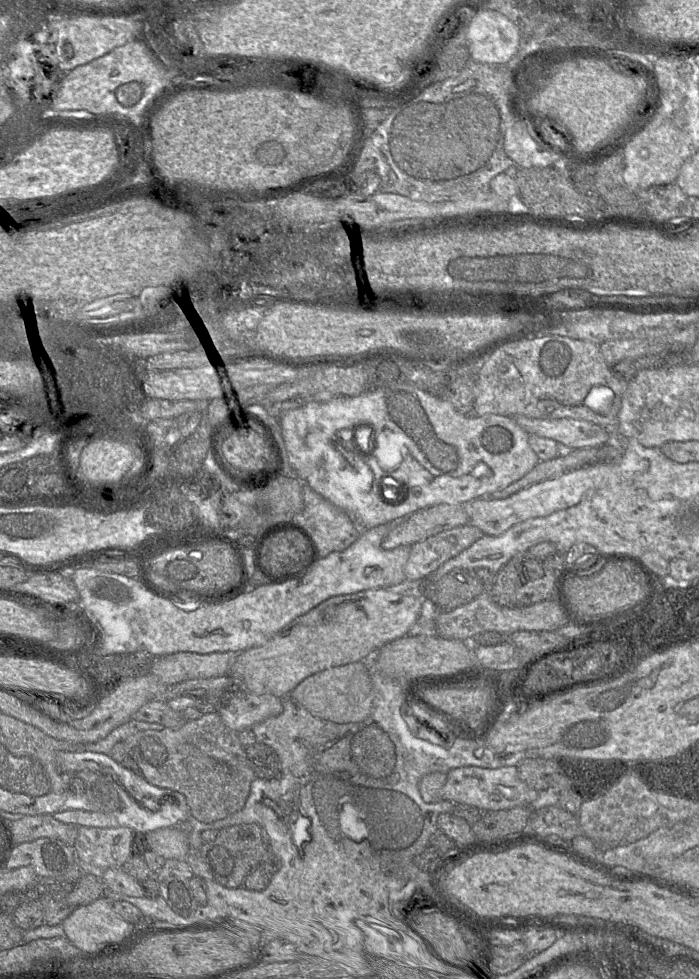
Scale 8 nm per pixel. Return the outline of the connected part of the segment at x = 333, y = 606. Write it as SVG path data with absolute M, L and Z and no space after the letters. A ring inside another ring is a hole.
M380 587L380 588L370 589L365 591L358 591L353 594L338 595L338 596L331 597L325 600L324 602L322 602L321 604L319 604L318 606L316 606L315 608L311 609L309 612L305 613L304 615L294 620L284 630L276 634L273 638L271 638L266 643L241 652L236 662L232 666L229 675L235 681L236 689L240 689L248 693L259 694L259 695L269 694L278 698L284 698L284 697L290 696L291 691L305 678L329 668L342 666L353 662L359 662L364 658L366 658L370 653L379 650L385 644L408 635L411 627L415 623L420 613L423 600L424 600L424 597L423 597L422 591L395 592L386 587Z

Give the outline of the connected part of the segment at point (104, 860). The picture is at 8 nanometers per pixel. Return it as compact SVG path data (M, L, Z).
M78 827L74 842L84 873L97 873L122 865L136 853L133 849L135 832L126 827Z

